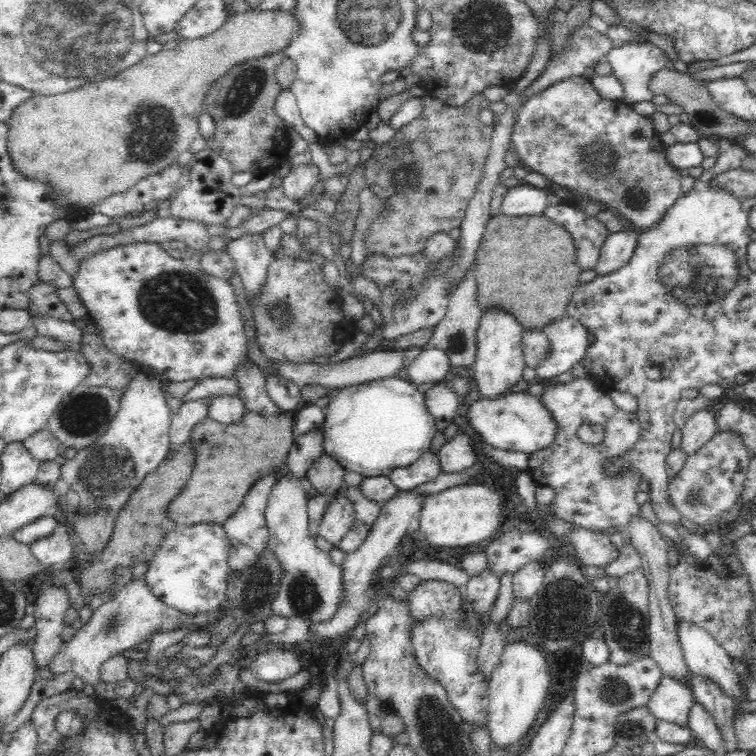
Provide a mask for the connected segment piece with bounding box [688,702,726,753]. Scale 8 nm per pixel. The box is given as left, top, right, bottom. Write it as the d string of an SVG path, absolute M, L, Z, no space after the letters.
M697 702L690 708L688 726L695 737L695 743L717 753L722 753L726 750L724 740L722 740L723 734L718 723L716 723L712 715Z

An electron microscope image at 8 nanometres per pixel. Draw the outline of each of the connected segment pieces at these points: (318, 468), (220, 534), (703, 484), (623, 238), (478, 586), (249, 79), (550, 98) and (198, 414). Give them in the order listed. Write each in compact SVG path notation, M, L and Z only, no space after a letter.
M328 453L314 460L306 472L306 479L312 483L312 488L321 494L337 495L346 470Z
M200 523L178 526L159 542L154 556L147 561L144 583L156 599L184 614L206 614L226 603L227 576L230 571L230 541L218 524Z
M719 430L702 448L689 454L682 470L666 484L668 503L697 526L722 521L741 502L749 472L749 449L738 432Z
M632 230L611 232L602 245L602 253L595 266L596 272L605 275L630 261L637 248L638 236Z
M487 567L478 574L469 575L467 585L463 589L464 599L475 608L477 614L486 614L494 604L498 590L499 576Z
M280 51L235 64L217 78L206 93L204 111L215 121L214 136L206 148L228 159L234 172L256 175L274 171L283 163L289 149L288 128L276 115L274 106L282 92L275 72L284 58Z
M571 76L551 84L538 94L517 102L512 108L514 126L510 140L512 150L522 158L528 170L540 172L562 187L578 190L590 200L614 209L616 214L629 218L638 228L654 228L660 224L664 214L674 206L682 195L678 169L666 162L663 148L665 145L653 129L650 118L632 111L623 100L607 100L594 90L592 83L582 76Z
M207 398L186 400L172 413L169 428L169 454L176 455L189 440L191 428L207 417Z

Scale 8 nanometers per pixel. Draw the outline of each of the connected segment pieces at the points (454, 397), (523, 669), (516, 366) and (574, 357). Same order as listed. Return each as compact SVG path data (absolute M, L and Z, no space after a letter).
M446 380L438 381L423 389L428 412L435 418L436 430L443 432L452 422L451 419L458 408L461 397L454 387L448 386Z
M509 639L489 678L486 701L491 741L503 747L524 740L530 726L534 724L536 713L543 706L549 686L550 669L546 652L528 641Z
M490 305L481 311L475 334L475 359L471 364L474 370L473 378L476 379L476 389L479 390L480 396L503 395L504 390L510 388L518 380L523 380L522 369L526 366L523 353L523 329L516 318L504 308Z
M564 316L550 322L543 333L547 336L547 353L535 366L538 378L552 378L568 372L584 356L587 344L587 330L575 319Z

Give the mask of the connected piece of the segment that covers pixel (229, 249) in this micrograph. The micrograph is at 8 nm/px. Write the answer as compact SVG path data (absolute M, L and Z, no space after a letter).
M244 233L230 239L223 249L232 261L247 293L257 295L266 276L268 265L274 260L265 245L263 233Z

